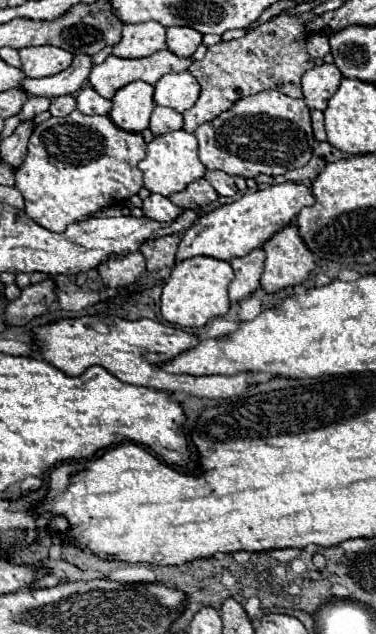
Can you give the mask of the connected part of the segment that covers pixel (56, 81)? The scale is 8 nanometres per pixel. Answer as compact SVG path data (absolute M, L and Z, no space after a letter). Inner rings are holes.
M75 56L71 66L55 76L47 78L23 78L19 86L29 94L29 96L47 96L47 98L57 98L65 94L75 94L83 88L93 64L89 56Z

